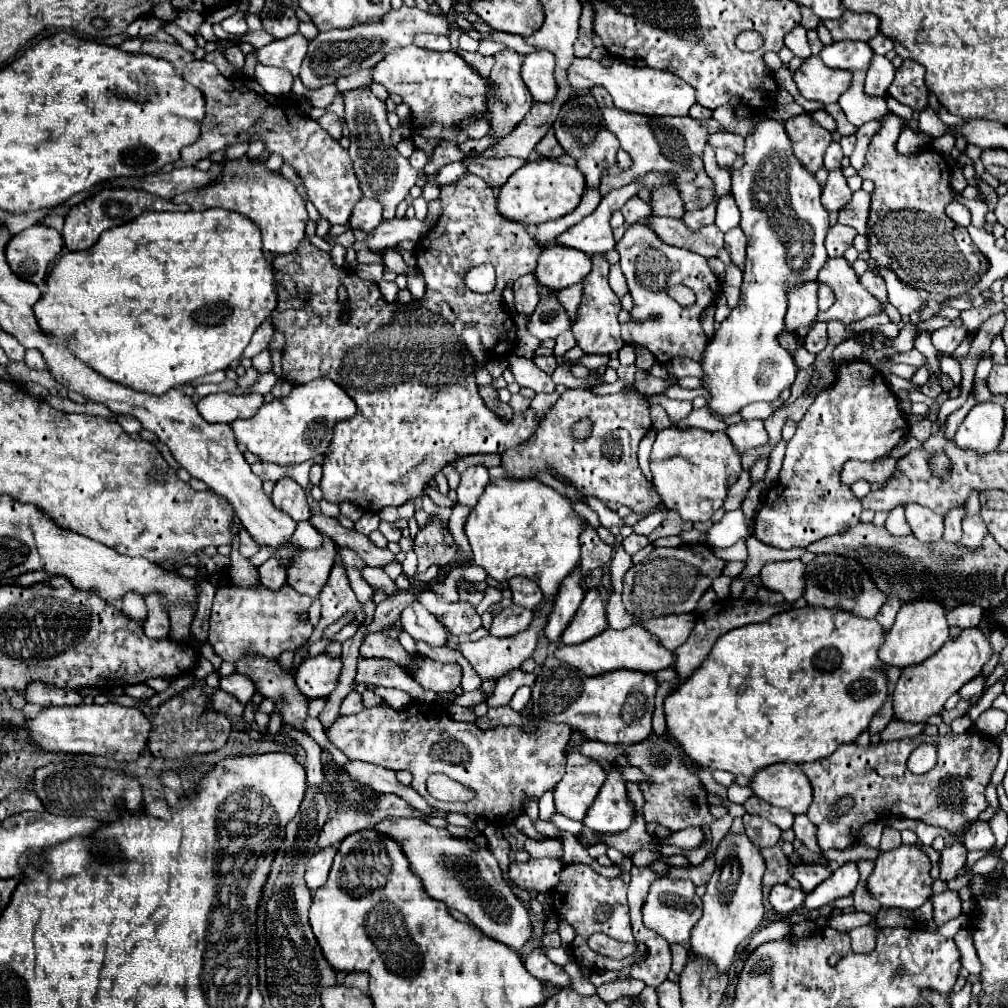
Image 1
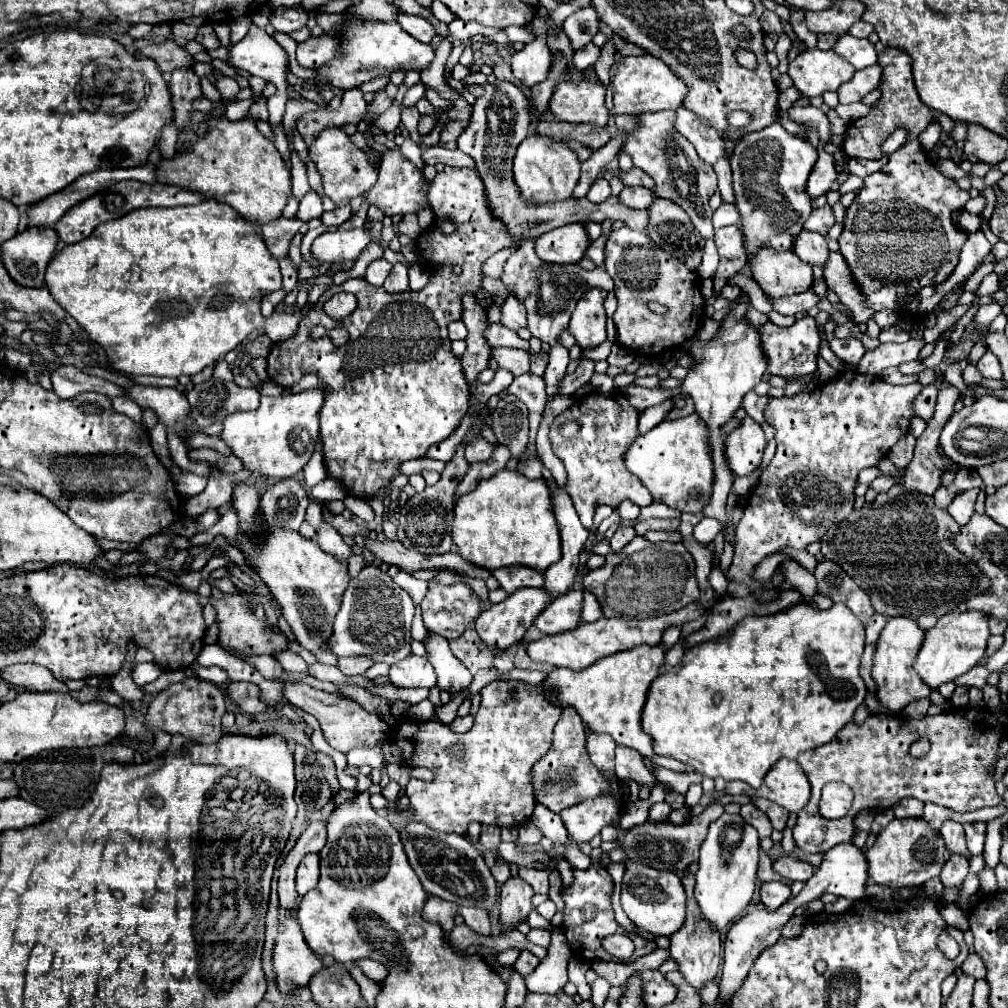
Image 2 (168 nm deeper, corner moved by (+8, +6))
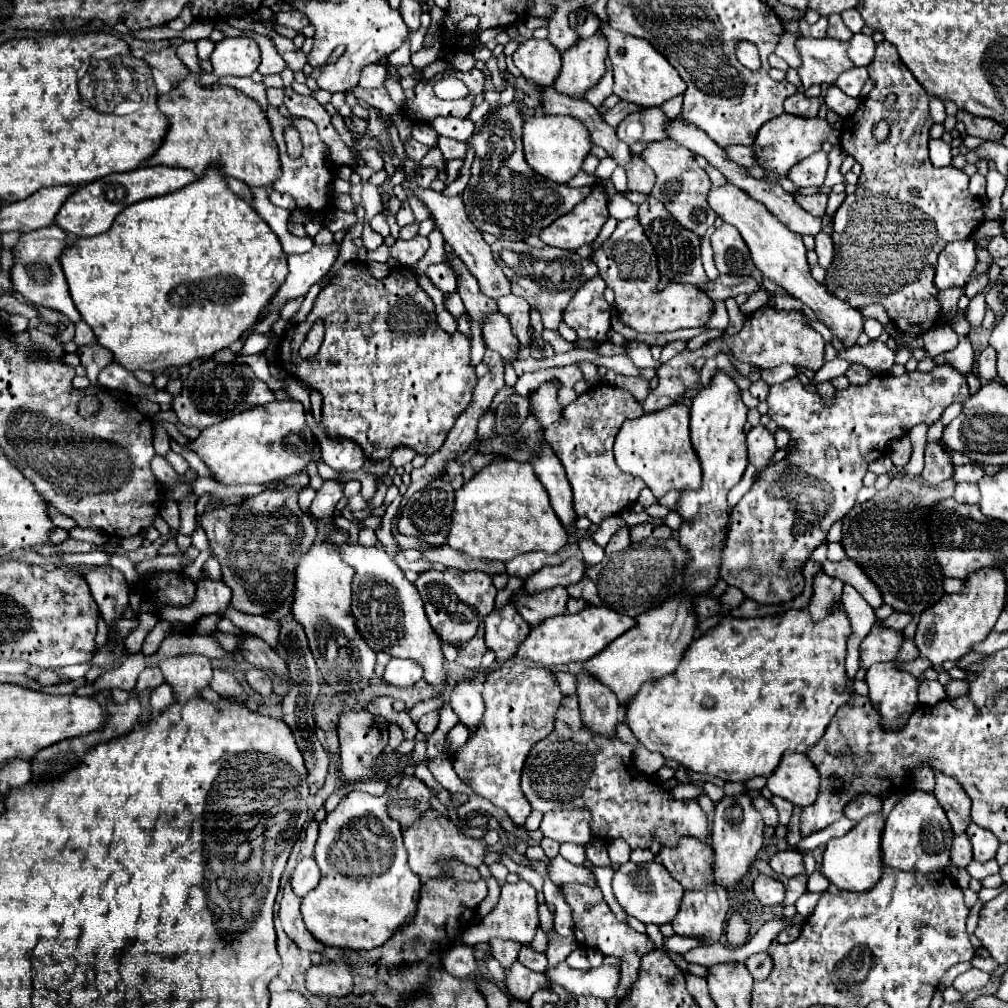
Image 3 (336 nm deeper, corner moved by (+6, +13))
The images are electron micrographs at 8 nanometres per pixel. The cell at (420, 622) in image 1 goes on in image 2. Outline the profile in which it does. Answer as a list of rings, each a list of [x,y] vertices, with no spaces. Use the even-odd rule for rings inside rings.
[[[430,634],[430,638],[424,642],[428,650],[428,660],[432,662],[436,676],[438,676],[438,688],[448,692],[450,696],[464,694],[468,686],[472,684],[472,674],[468,668],[452,654],[448,640],[440,638],[436,634]]]

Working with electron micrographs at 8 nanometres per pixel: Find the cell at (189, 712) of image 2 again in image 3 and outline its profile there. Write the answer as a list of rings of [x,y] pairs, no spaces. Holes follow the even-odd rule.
[[[182,655],[160,661],[164,681],[172,687],[176,703],[198,699],[212,681],[212,663],[202,655]]]

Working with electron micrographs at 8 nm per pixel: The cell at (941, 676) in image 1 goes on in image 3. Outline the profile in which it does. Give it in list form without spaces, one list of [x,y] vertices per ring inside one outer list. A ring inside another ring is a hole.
[[[980,569],[980,573],[966,579],[964,591],[958,595],[944,595],[940,603],[932,605],[920,615],[914,643],[920,651],[920,657],[928,659],[932,665],[940,667],[944,661],[956,661],[970,653],[974,645],[982,643],[992,631],[996,619],[1000,617],[1006,601],[1006,581],[1000,571]]]

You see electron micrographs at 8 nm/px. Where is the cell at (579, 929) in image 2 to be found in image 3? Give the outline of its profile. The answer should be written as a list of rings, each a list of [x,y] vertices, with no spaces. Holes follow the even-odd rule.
[[[570,883],[570,885],[562,887],[562,893],[564,893],[566,903],[572,909],[576,941],[580,941],[586,947],[594,945],[594,949],[602,951],[604,955],[612,955],[612,957],[620,959],[620,971],[622,973],[620,973],[620,983],[616,987],[616,997],[622,999],[632,989],[632,985],[638,981],[642,957],[656,949],[652,939],[648,935],[642,935],[642,933],[634,931],[628,923],[618,921],[616,915],[606,905],[606,901],[602,897],[602,891],[598,887],[590,887],[590,885],[582,885],[582,883]]]

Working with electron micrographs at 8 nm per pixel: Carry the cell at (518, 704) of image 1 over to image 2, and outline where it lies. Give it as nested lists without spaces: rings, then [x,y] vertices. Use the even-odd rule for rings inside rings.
[[[506,653],[494,656],[494,664],[492,666],[501,672],[508,672],[515,668],[513,659]]]

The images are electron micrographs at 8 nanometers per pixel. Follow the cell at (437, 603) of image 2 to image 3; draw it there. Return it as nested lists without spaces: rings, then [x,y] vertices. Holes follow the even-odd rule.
[[[428,571],[422,573],[414,585],[418,587],[420,597],[424,599],[424,609],[430,625],[442,639],[450,643],[464,643],[472,639],[478,625],[484,621],[484,615],[488,615],[494,609],[496,587],[492,585],[490,575],[482,571]]]

